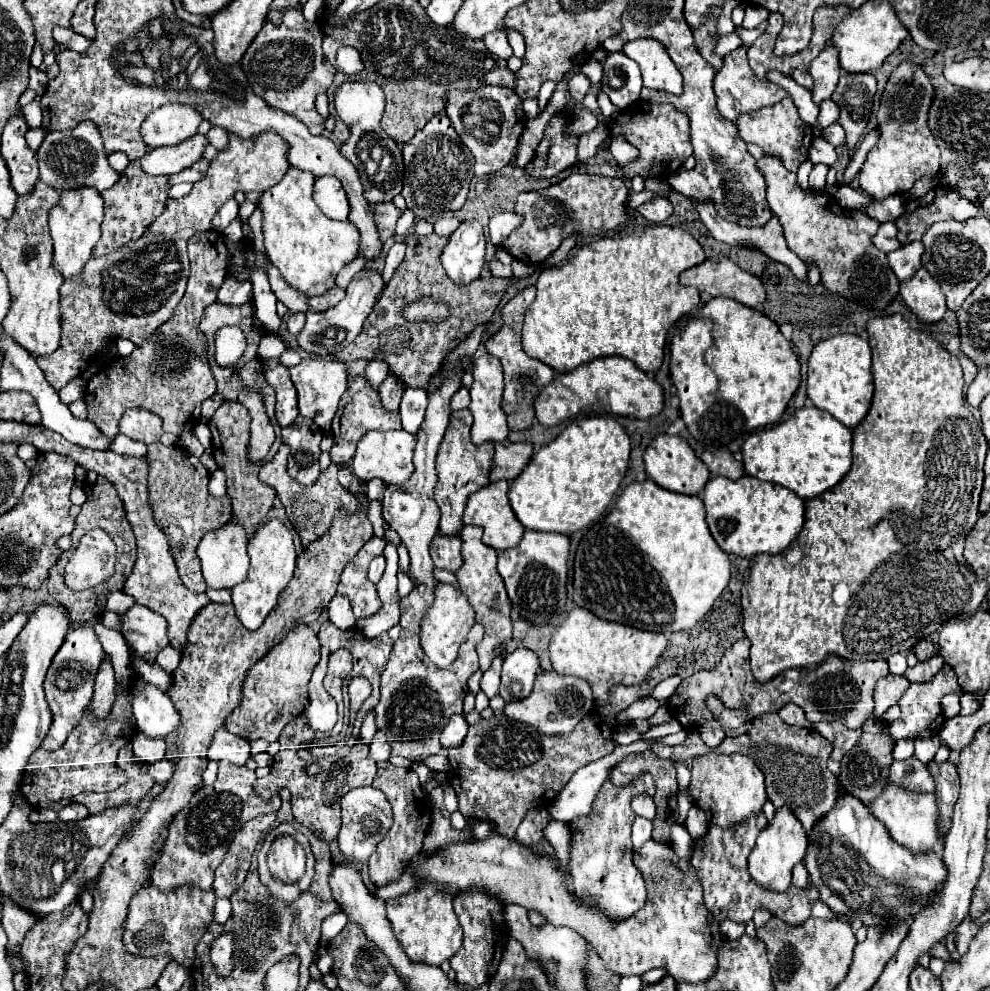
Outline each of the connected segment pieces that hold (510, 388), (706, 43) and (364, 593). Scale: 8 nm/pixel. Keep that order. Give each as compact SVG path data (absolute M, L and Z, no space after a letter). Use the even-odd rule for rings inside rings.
M527 286L523 288L513 300L509 300L503 308L501 308L501 320L503 320L503 326L501 330L497 330L487 342L485 342L485 348L489 354L497 356L503 364L503 374L505 374L505 392L503 392L503 412L507 414L507 424L509 424L509 430L527 430L531 424L533 424L533 418L535 418L535 408L533 408L533 402L535 402L535 396L547 386L553 382L553 376L555 372L543 364L541 360L537 358L531 358L523 352L523 346L521 346L521 324L523 324L523 314L527 310L527 306L535 300L535 286Z
M721 10L715 12L713 20L709 20L707 24L703 24L703 28L699 28L699 32L693 32L693 34L695 34L695 44L697 44L699 54L701 54L701 56L703 56L715 70L719 70L719 68L723 66L723 60L721 60L719 56L713 54L713 48L715 48L715 40L713 40L713 36L715 36L715 26L717 26L717 18L719 18L719 14L721 14Z
M371 538L369 542L365 542L365 548L359 550L353 562L349 562L343 570L337 594L349 598L355 618L369 618L381 610L381 598L377 594L375 584L367 578L367 568L369 562L377 554L381 554L383 546L385 542L381 538Z

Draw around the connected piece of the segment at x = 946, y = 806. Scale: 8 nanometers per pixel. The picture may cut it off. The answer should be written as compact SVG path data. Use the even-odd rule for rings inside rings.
M947 760L943 762L941 766L931 762L929 764L931 768L931 774L935 776L935 796L939 800L939 818L941 818L941 834L947 832L947 828L951 826L951 816L953 816L953 806L955 806L955 800L959 796L959 772L957 772L957 766Z

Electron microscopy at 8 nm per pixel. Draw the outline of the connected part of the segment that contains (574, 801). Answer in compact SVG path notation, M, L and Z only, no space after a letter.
M681 730L681 732L677 732L677 734L669 734L669 736L659 738L659 740L643 740L643 738L639 738L639 740L635 740L635 742L629 744L629 746L615 746L615 750L613 750L611 754L607 754L603 760L595 760L595 762L591 762L591 764L579 768L579 772L575 772L575 776L569 780L569 784L563 788L563 792L559 792L555 804L549 806L551 818L553 818L553 820L563 820L563 822L573 822L575 818L587 816L587 814L591 812L591 808L593 808L593 802L595 802L599 790L601 790L603 784L611 778L611 770L613 770L619 762L623 762L623 760L625 760L627 756L631 756L631 754L643 754L643 752L651 750L655 744L679 746L679 744L683 744L685 740L687 740L687 732Z

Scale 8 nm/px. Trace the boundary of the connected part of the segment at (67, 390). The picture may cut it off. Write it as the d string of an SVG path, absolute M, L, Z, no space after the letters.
M81 376L75 378L75 380L71 380L71 384L67 384L65 388L59 390L61 400L63 400L65 404L71 404L71 402L83 398L83 396L85 396L85 386L83 386L83 384L85 384L85 382L81 380Z

